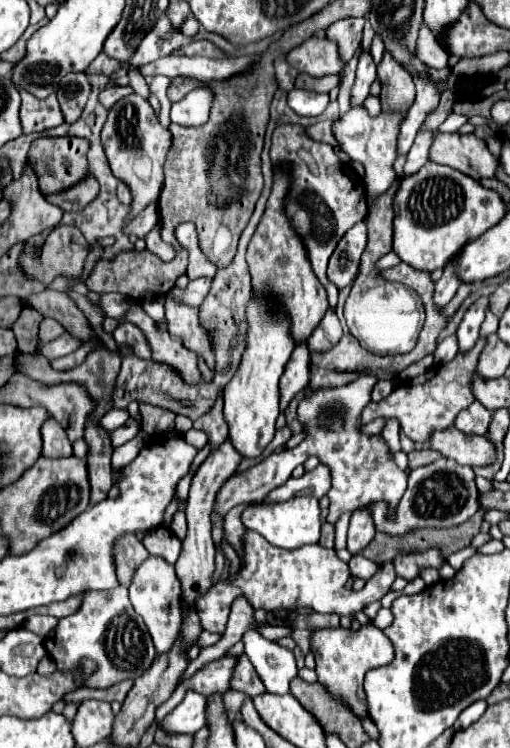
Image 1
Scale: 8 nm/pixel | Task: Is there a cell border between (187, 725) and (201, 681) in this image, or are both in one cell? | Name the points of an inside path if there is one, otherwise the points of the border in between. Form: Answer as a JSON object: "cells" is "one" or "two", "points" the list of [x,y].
{"cells":"two","points":[[159,723],[181,703],[190,690],[204,695],[206,698]]}

